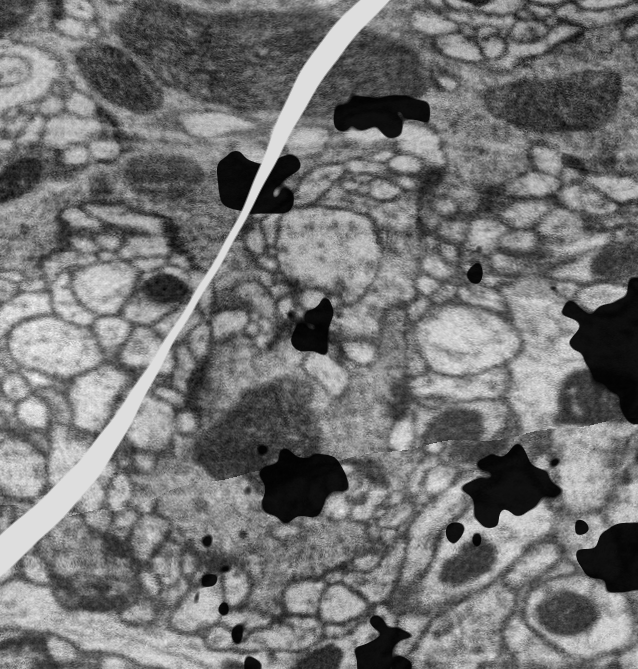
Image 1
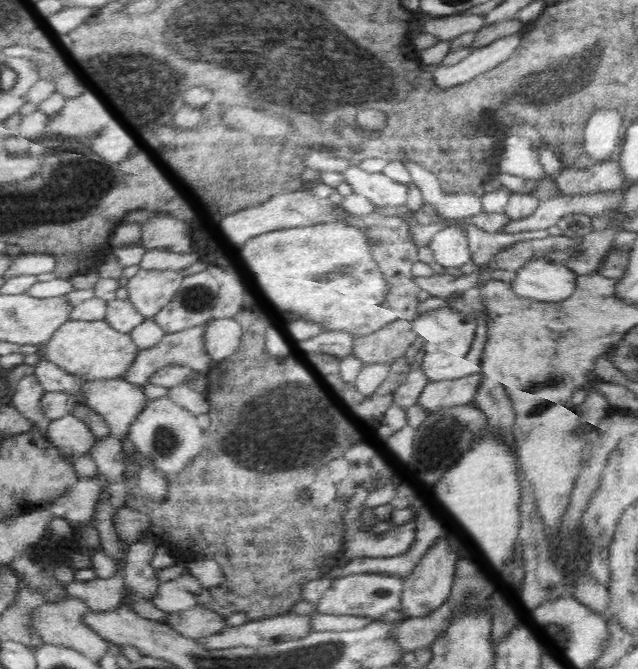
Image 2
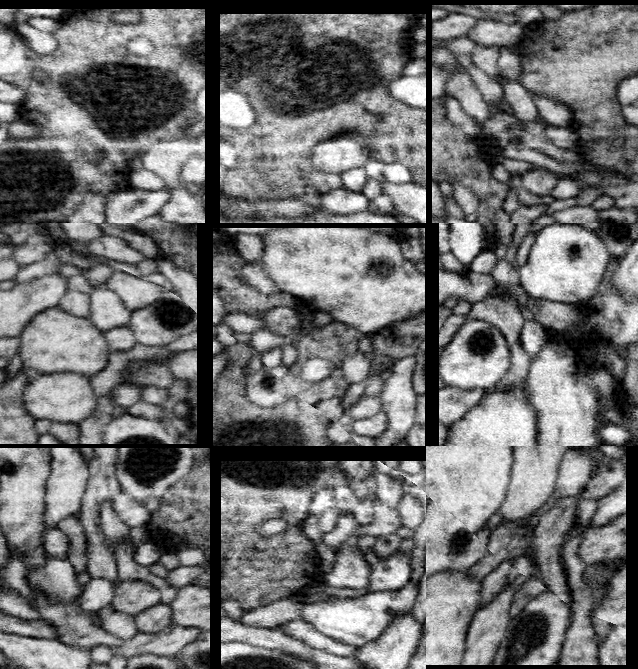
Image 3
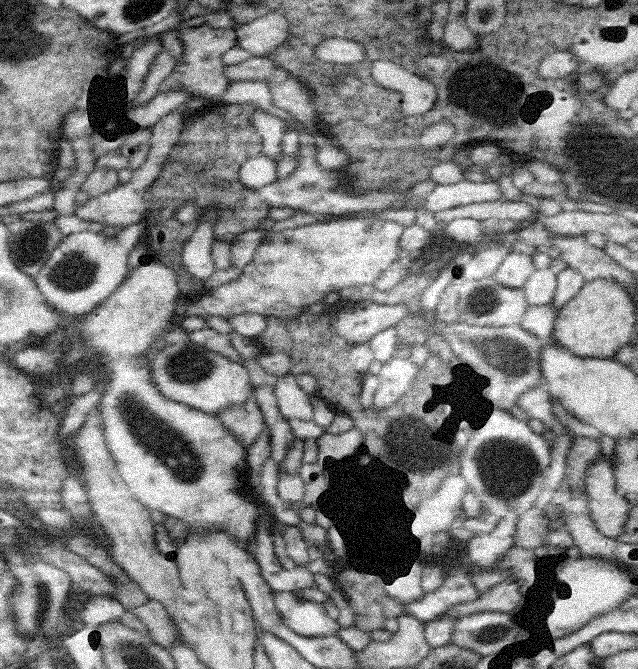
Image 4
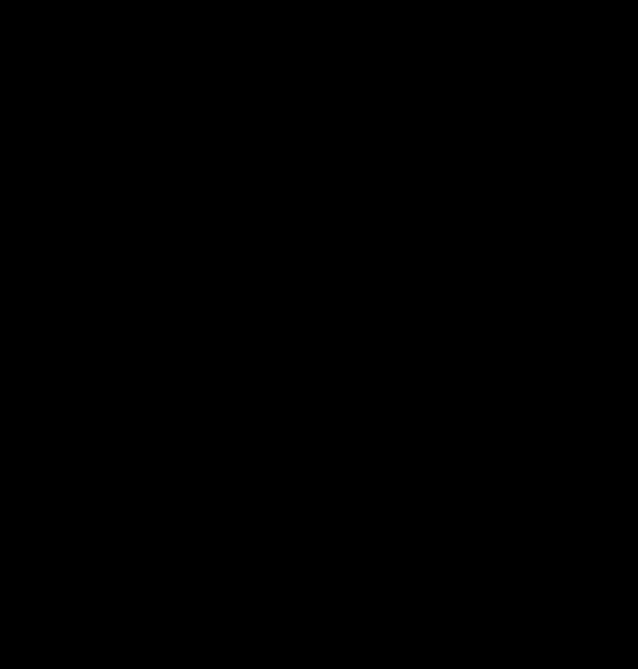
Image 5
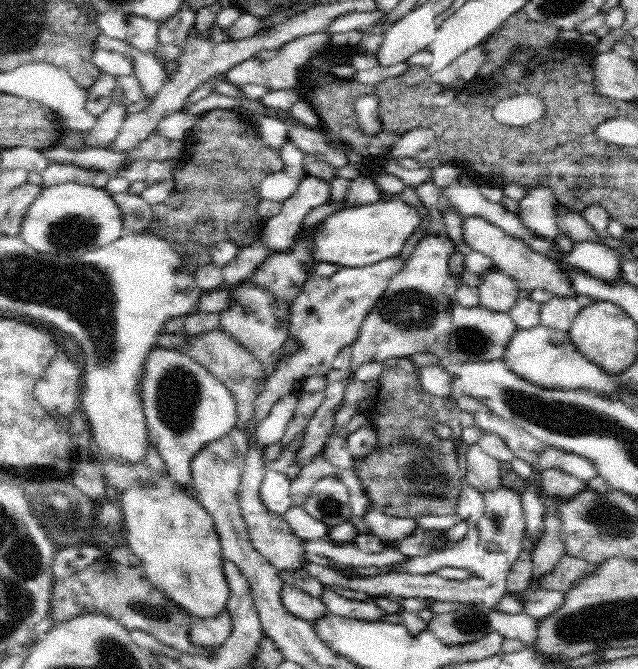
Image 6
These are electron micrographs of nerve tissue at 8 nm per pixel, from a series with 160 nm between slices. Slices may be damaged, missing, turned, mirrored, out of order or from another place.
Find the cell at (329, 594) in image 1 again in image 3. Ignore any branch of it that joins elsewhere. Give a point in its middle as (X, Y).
(352, 620)

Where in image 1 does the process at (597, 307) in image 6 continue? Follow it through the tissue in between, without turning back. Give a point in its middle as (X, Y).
(46, 345)

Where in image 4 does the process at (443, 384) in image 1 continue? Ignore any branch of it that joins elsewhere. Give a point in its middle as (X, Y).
(244, 419)

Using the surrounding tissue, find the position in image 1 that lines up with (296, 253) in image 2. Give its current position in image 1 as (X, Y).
(317, 237)

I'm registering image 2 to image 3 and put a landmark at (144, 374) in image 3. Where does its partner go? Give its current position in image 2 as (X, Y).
(165, 366)

